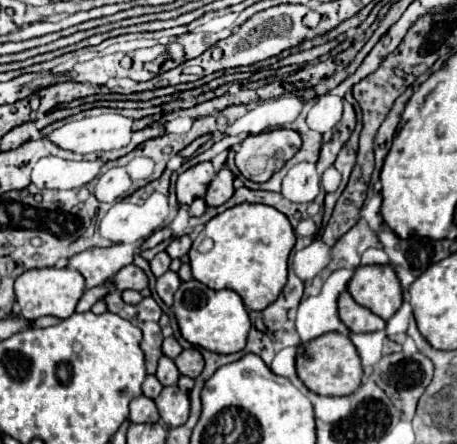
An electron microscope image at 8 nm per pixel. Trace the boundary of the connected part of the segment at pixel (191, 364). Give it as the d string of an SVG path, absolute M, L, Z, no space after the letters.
M191 348L191 350L183 350L177 358L175 358L175 366L179 368L179 372L183 376L189 376L189 378L197 378L203 370L203 356L197 348Z

